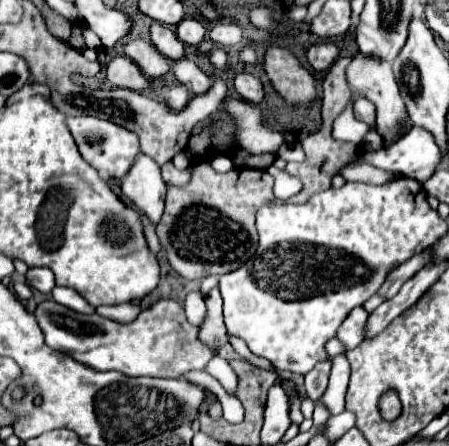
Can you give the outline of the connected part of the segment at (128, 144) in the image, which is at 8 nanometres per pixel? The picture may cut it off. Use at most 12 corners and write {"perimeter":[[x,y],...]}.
{"perimeter":[[66,117],[82,159],[110,179],[140,153],[138,137],[98,117]]}

